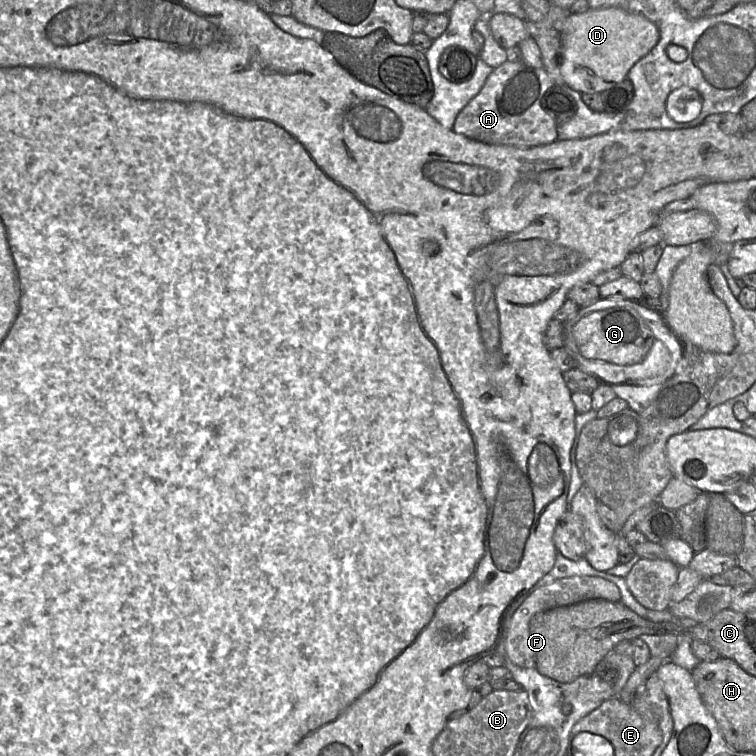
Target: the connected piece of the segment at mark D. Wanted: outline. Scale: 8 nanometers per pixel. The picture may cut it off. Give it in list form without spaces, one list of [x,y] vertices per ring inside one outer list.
[[[621,7],[588,8],[579,14],[569,14],[561,31],[560,71],[565,85],[570,89],[584,93],[598,93],[610,88],[614,83],[628,78],[630,69],[644,58],[658,43],[658,27],[642,14],[629,12]]]

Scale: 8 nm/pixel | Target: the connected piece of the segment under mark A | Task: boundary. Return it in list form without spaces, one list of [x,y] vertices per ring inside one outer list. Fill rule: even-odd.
[[[506,61],[494,68],[479,93],[465,105],[455,118],[452,131],[470,139],[497,145],[528,148],[554,142],[558,131],[553,118],[541,107],[541,98],[555,85],[543,67],[533,68],[521,62]]]

